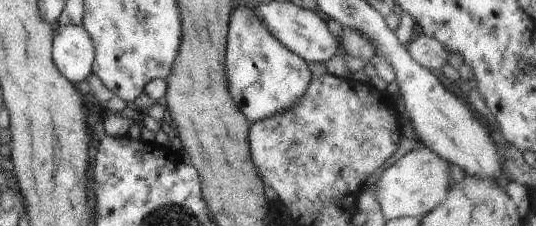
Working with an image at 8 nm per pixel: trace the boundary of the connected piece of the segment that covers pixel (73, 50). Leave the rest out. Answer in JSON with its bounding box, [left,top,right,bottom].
[50,25,94,84]

